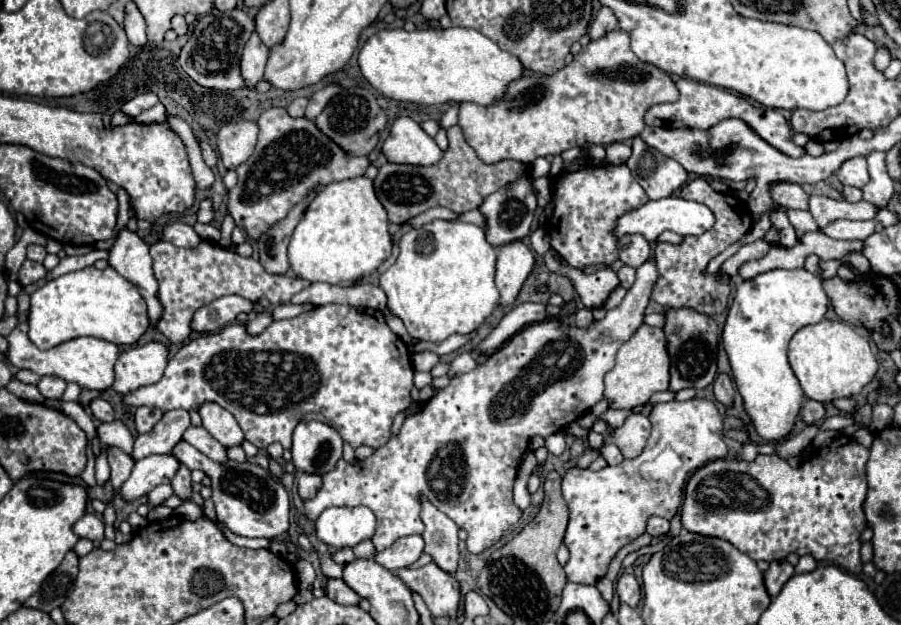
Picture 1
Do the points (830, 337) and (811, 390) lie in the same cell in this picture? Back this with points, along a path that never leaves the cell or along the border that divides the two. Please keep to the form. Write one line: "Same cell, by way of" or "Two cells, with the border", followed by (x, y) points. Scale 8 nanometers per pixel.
Same cell, by way of (833, 363)

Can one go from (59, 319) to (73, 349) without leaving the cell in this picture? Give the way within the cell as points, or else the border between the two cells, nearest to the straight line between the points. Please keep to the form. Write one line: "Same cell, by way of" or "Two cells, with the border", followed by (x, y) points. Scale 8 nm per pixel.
Two cells, with the border (43, 350), (49, 350), (54, 348), (54, 346), (58, 346), (58, 344), (63, 344), (74, 338), (99, 338)

